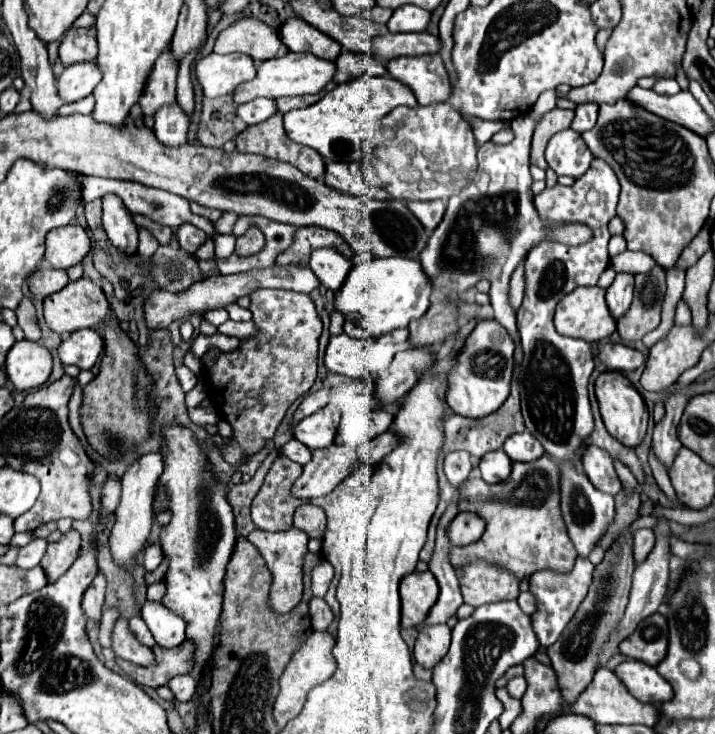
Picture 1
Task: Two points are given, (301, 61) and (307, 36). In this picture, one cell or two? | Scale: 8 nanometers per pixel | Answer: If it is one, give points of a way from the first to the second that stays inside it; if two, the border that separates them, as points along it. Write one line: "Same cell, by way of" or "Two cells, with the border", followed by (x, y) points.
Two cells, with the border (289, 51), (311, 52), (312, 54), (318, 56), (318, 58), (324, 58), (324, 60), (335, 62)

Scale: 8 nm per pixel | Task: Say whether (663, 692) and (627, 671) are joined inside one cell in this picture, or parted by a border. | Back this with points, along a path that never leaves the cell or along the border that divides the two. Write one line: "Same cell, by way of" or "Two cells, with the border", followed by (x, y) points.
Same cell, by way of (649, 688)

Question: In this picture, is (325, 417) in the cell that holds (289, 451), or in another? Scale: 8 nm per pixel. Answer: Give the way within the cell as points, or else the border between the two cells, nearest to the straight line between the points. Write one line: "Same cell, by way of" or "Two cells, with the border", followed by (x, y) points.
Two cells, with the border (294, 438), (302, 442), (302, 444), (305, 444), (308, 448), (310, 448), (310, 450), (313, 451)

